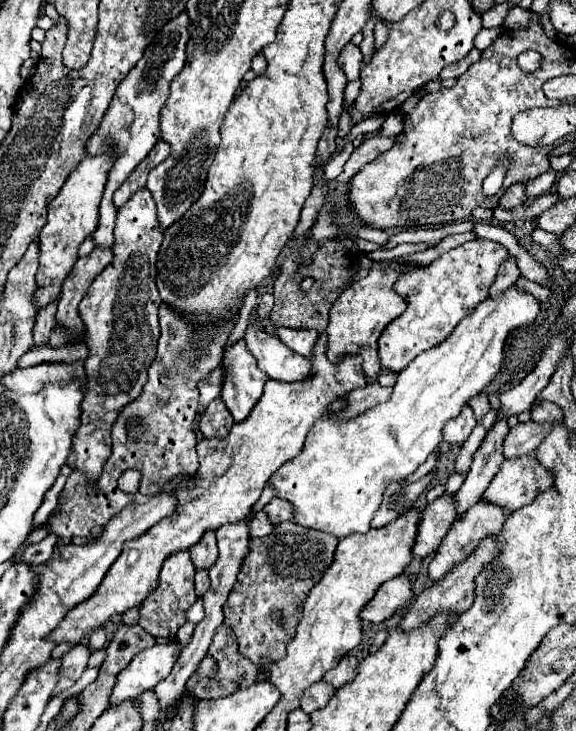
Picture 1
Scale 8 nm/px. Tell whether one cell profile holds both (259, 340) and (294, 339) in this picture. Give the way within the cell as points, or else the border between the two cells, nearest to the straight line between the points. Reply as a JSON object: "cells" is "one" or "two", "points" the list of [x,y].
{"cells":"two","points":[[275,336],[280,338],[280,340],[288,348],[290,348],[290,350],[296,352],[296,354],[301,354],[302,356],[307,357]]}

